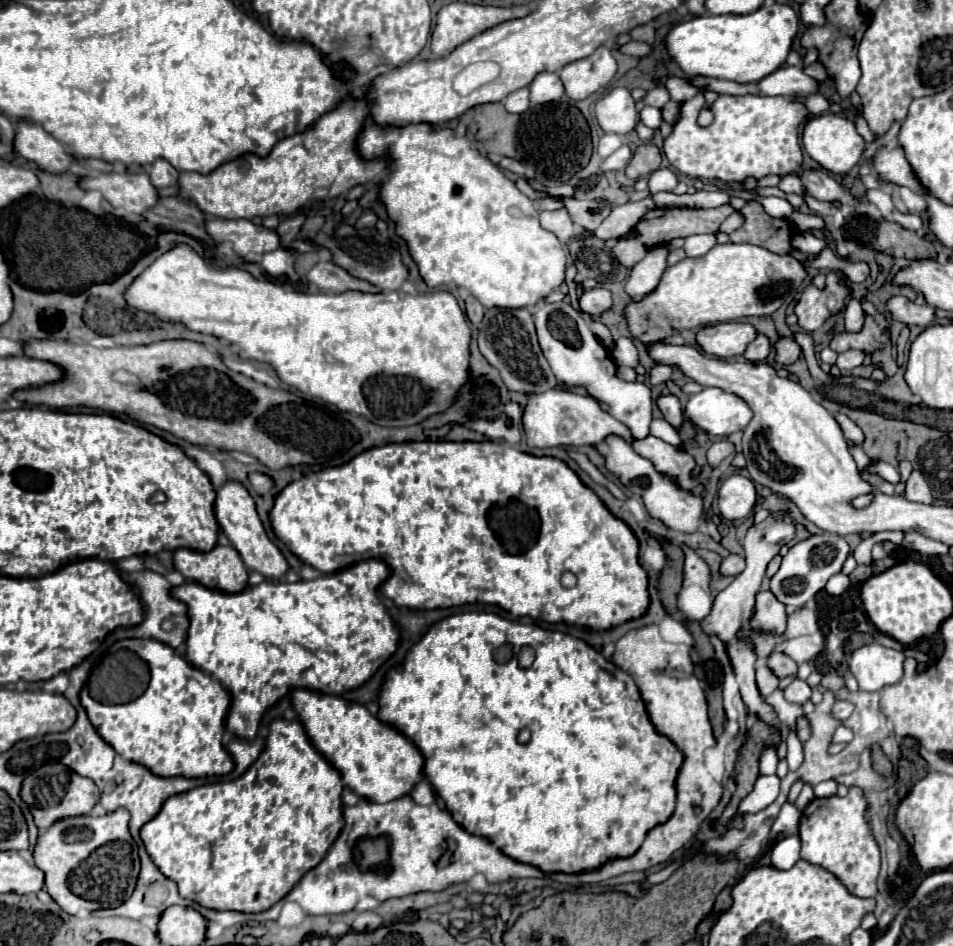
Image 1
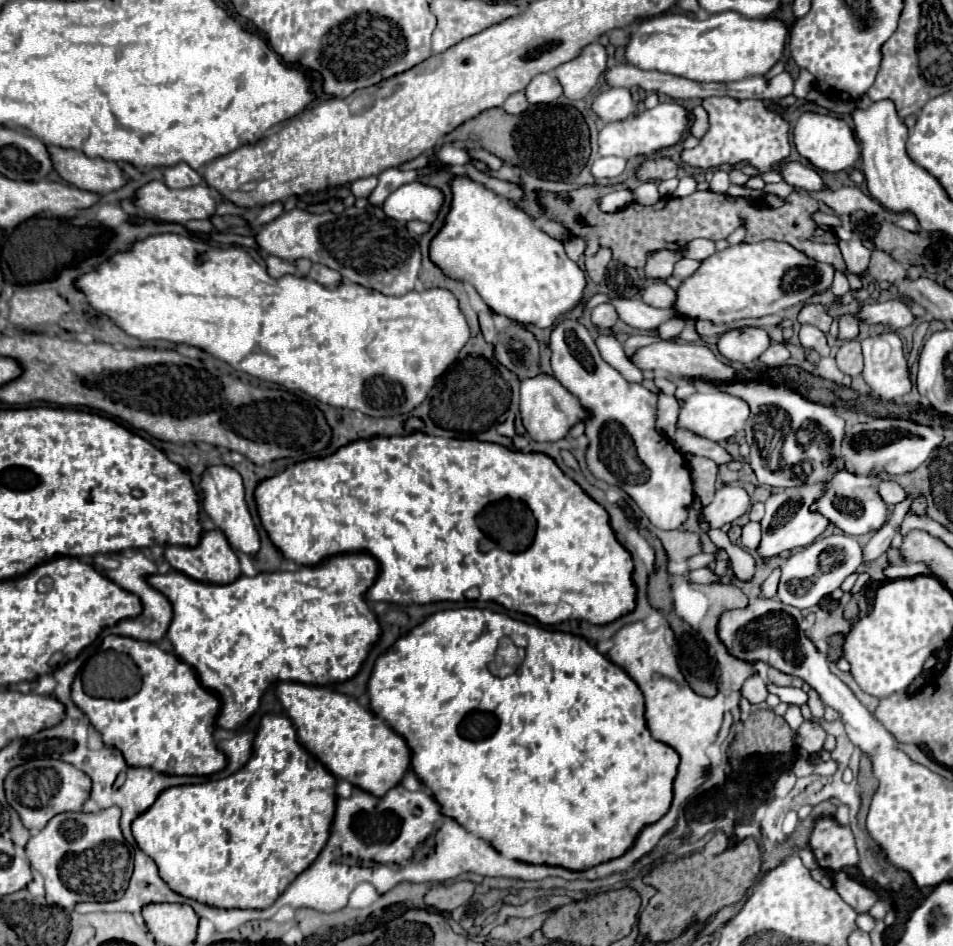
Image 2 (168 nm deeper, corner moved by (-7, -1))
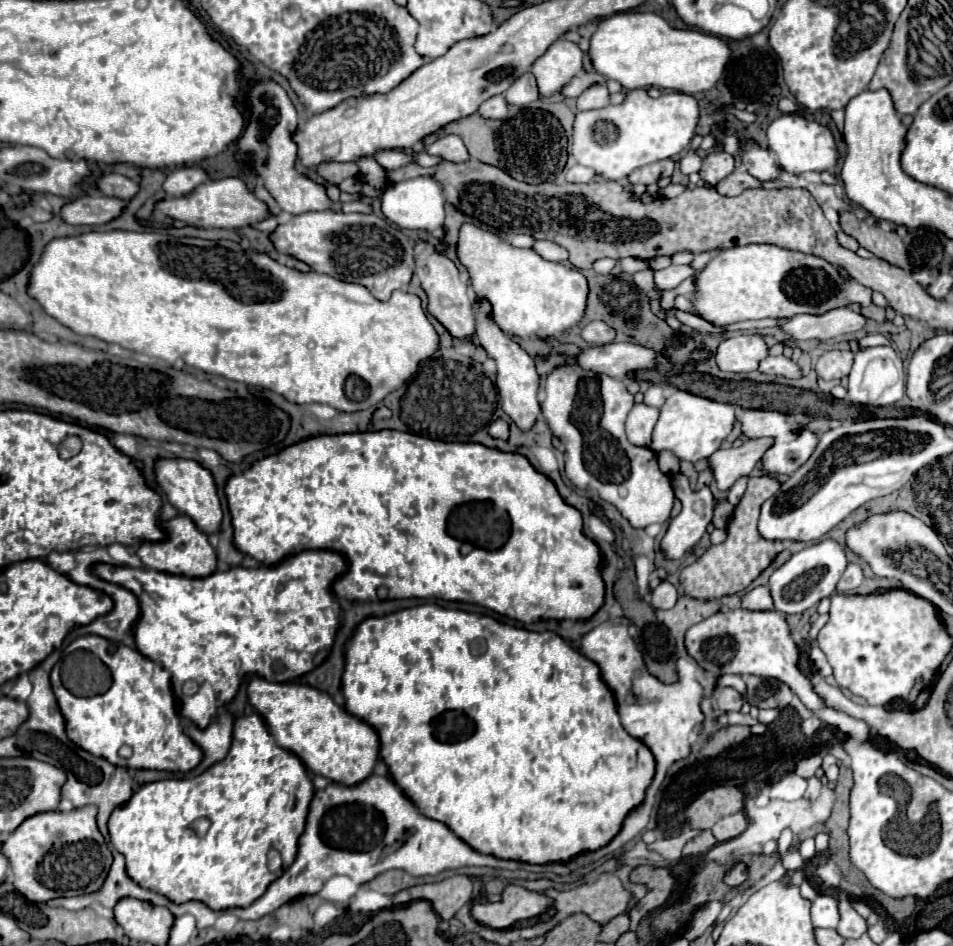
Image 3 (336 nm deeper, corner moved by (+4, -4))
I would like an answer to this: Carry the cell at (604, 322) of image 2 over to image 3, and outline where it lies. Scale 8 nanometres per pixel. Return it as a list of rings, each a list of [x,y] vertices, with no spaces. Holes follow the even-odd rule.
[[[592,320],[580,330],[580,336],[592,346],[602,346],[602,344],[610,344],[614,340],[614,330],[606,322]]]

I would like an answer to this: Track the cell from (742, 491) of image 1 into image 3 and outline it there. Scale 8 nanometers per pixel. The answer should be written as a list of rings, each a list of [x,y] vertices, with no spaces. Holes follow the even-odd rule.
[[[684,474],[674,476],[674,490],[676,498],[682,500],[682,512],[670,520],[660,548],[668,558],[682,558],[700,542],[712,522],[716,498],[710,488],[694,492]]]

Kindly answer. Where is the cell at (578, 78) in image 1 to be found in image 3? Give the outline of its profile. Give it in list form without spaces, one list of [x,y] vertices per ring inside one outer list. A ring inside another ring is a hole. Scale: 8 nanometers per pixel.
[[[564,38],[554,42],[532,66],[540,94],[546,98],[560,94],[560,90],[582,70],[582,58],[584,52],[578,44]]]

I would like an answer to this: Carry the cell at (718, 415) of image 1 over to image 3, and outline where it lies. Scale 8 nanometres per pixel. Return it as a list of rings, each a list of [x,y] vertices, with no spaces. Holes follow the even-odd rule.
[[[674,390],[666,404],[660,408],[660,418],[652,434],[652,450],[672,450],[680,460],[698,462],[716,452],[722,440],[732,432],[734,426],[734,406],[708,400],[684,390]]]

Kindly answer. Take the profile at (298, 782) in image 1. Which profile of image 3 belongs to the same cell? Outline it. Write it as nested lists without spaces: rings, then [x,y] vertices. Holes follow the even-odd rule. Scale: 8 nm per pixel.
[[[250,714],[234,722],[232,748],[222,762],[196,778],[160,780],[140,786],[126,806],[112,812],[108,830],[114,848],[126,856],[128,876],[142,888],[158,892],[176,904],[198,900],[212,910],[246,908],[282,874],[268,870],[268,852],[272,848],[282,854],[286,866],[296,860],[298,838],[304,832],[312,798],[314,784],[300,758],[274,742],[260,714]],[[198,818],[210,820],[210,828],[202,838],[192,830],[192,822]]]

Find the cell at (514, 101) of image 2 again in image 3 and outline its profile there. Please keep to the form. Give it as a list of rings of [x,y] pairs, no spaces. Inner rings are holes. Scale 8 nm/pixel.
[[[492,96],[492,98],[488,98],[488,102],[484,102],[480,106],[478,114],[482,114],[484,118],[506,118],[508,102],[504,96]]]

